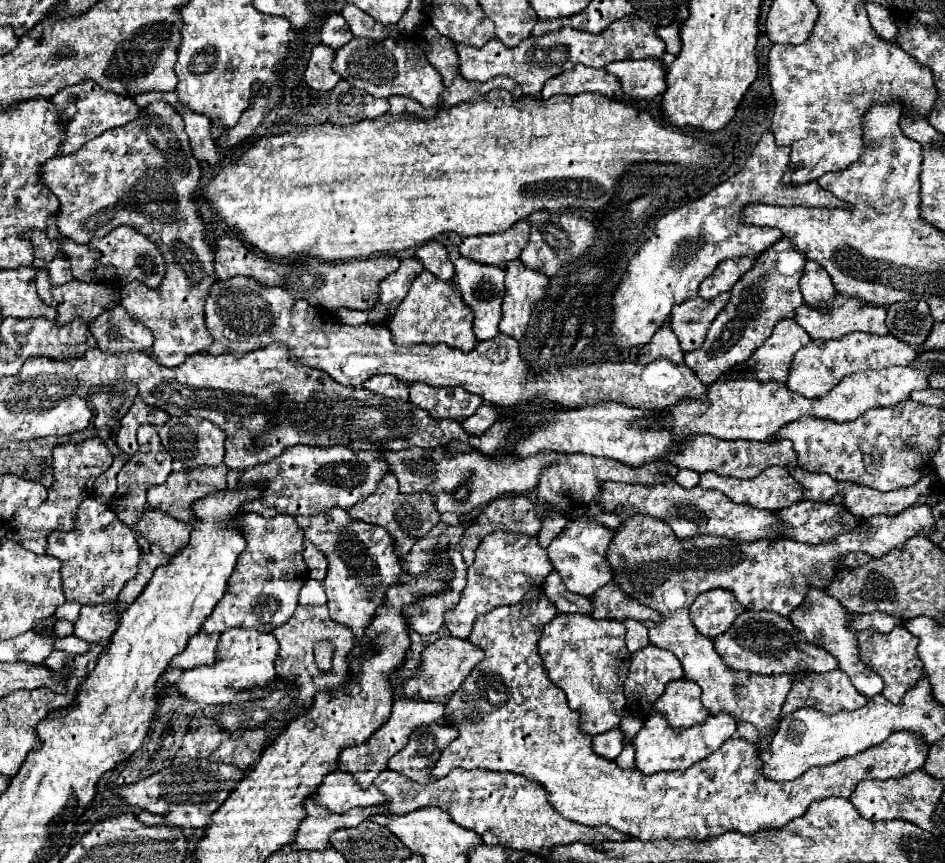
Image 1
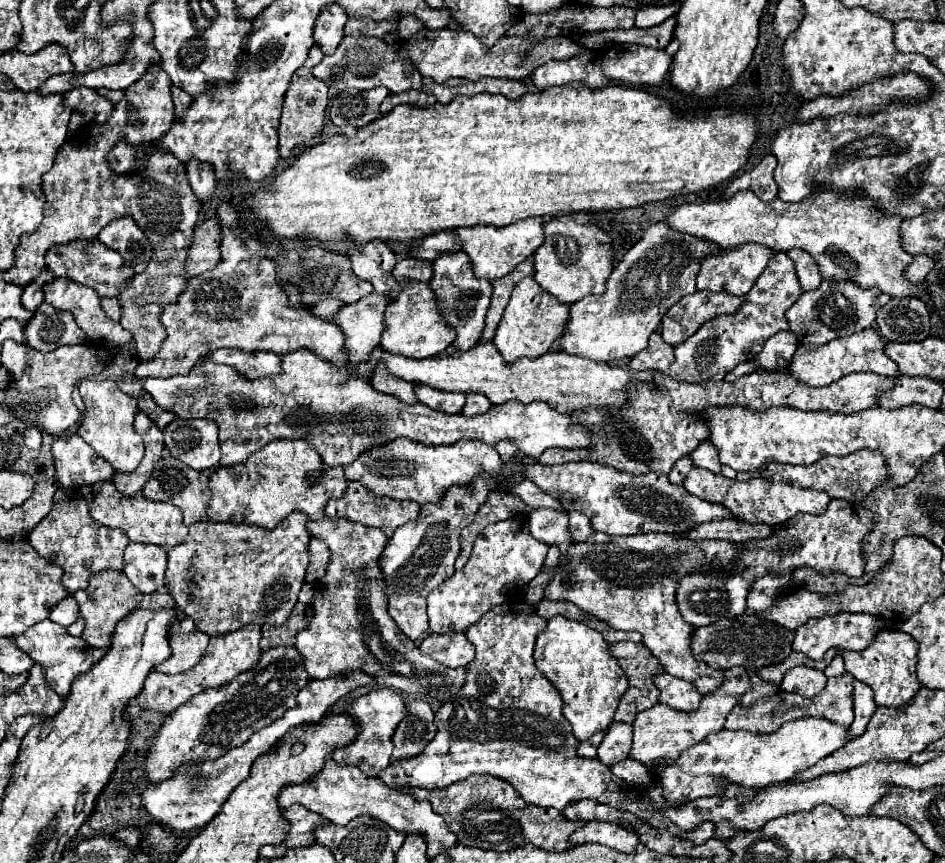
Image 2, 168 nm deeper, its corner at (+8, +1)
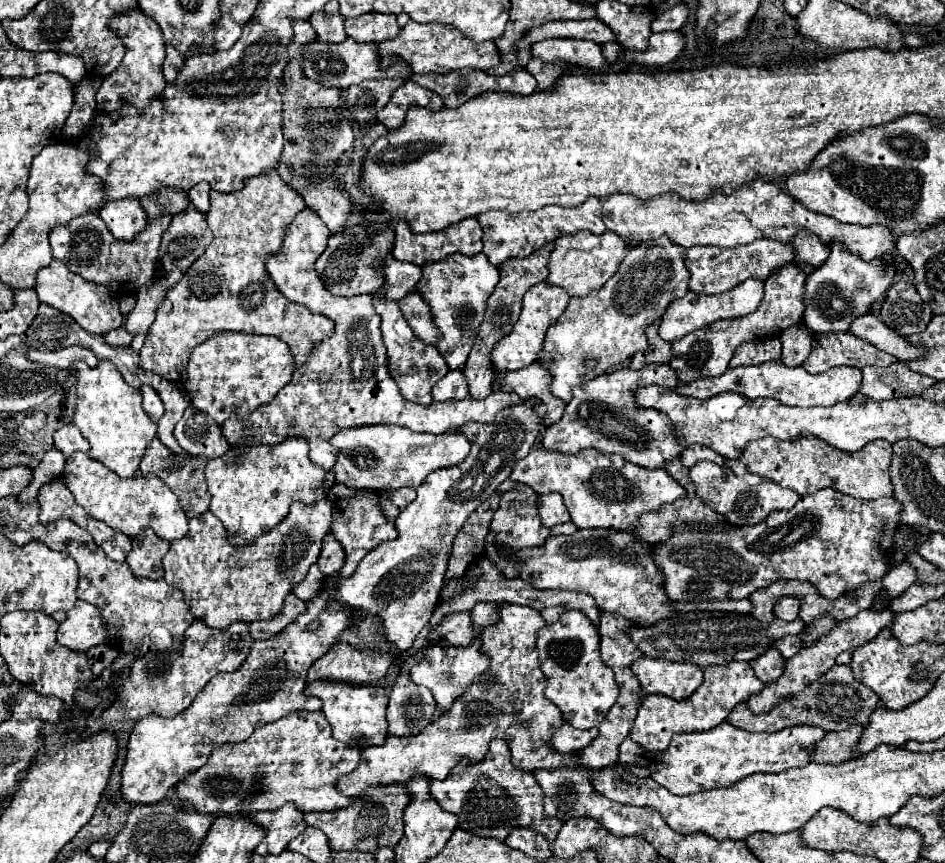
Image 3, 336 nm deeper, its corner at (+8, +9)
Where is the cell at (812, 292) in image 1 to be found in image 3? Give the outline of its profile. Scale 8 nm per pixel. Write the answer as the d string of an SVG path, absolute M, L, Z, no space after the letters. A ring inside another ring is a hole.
M798 233L798 235L794 237L792 245L794 245L794 249L796 249L794 261L806 263L806 265L810 265L810 267L814 267L814 269L820 267L820 265L826 261L828 251L830 251L830 247L824 245L824 243L822 243L816 235L812 235L812 233Z

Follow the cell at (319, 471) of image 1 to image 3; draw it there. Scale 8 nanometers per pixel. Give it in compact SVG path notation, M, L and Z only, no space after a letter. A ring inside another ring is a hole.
M286 437L276 447L230 447L224 455L208 461L206 483L212 495L210 511L224 523L232 543L242 545L276 527L294 501L314 505L324 499L336 479L332 469L322 469L308 459L308 439Z

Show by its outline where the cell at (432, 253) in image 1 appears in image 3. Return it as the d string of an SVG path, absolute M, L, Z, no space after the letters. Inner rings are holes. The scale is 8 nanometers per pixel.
M392 259L390 265L386 263L384 273L386 273L386 295L390 295L390 299L402 299L422 279L422 267L396 259Z

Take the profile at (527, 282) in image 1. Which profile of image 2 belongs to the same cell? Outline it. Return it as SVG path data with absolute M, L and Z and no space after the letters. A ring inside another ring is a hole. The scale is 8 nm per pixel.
M522 279L518 287L512 291L512 299L496 329L494 345L508 365L512 365L522 357L528 359L542 357L544 353L550 351L552 343L564 333L568 317L570 317L568 305L558 303L552 295L542 291L534 279Z

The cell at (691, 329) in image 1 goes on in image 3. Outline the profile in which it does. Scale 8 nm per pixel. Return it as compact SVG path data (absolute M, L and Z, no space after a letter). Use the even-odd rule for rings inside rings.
M746 279L738 287L734 287L730 291L724 291L722 295L694 295L692 291L688 291L682 299L672 301L670 307L666 309L666 313L664 313L662 321L660 321L660 327L658 327L660 337L664 341L672 343L674 339L680 339L680 337L684 337L684 335L688 335L688 333L692 333L692 331L696 331L700 327L706 327L706 325L710 325L710 323L714 323L718 319L744 317L744 315L752 313L758 307L758 303L760 303L760 299L764 295L762 289L764 289L764 283L760 279Z

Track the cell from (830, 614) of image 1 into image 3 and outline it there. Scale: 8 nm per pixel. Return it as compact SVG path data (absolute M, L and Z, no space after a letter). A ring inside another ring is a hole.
M852 725L846 731L828 733L818 741L818 751L814 751L812 761L818 763L842 763L854 757L854 743L858 743L858 735L862 733L860 725Z

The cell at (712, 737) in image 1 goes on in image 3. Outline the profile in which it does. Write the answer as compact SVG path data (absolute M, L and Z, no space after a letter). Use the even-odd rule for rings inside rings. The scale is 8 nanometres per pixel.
M746 661L708 667L704 671L704 683L694 691L690 699L674 701L664 695L646 695L644 703L638 709L638 717L634 719L634 725L630 729L630 739L642 745L646 751L666 751L672 735L708 731L720 725L722 721L726 721L728 713L734 709L736 703L746 701L752 695L760 695L762 689L764 683L754 675L750 663Z

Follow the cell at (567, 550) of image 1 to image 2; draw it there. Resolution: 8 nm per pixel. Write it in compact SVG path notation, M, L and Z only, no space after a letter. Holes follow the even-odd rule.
M534 509L530 511L530 533L534 539L544 541L548 545L556 545L560 553L566 557L566 549L572 545L568 523L566 523L566 511L554 511L554 509Z

